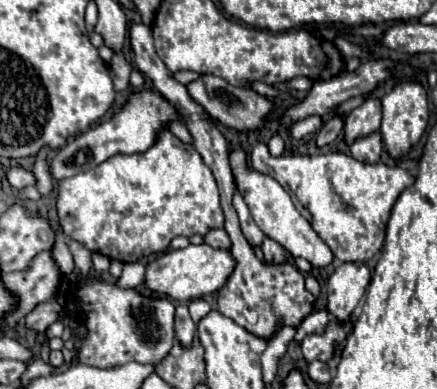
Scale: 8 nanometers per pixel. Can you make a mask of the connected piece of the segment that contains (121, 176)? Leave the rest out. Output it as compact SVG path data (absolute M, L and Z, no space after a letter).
M170 130L158 132L156 142L142 154L116 154L96 168L82 172L80 176L72 176L72 180L62 180L58 184L56 206L60 224L68 238L82 242L92 252L120 262L138 262L156 252L164 252L176 236L204 236L208 228L224 226L224 214L220 212L220 198L212 172L204 168L204 162L192 144L182 142Z

